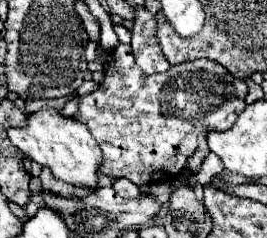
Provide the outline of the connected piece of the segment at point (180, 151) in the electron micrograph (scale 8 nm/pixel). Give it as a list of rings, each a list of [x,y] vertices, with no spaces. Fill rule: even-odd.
[[[118,43],[118,47],[110,53],[108,69],[104,83],[98,85],[94,93],[78,97],[78,113],[74,119],[82,121],[96,143],[102,149],[102,167],[100,171],[112,177],[126,177],[136,185],[168,181],[178,175],[188,159],[198,149],[198,135],[208,131],[226,131],[234,125],[238,115],[244,111],[244,97],[248,87],[242,79],[230,75],[222,65],[210,59],[196,59],[190,63],[172,65],[168,71],[158,75],[144,75],[134,61],[132,47]]]

